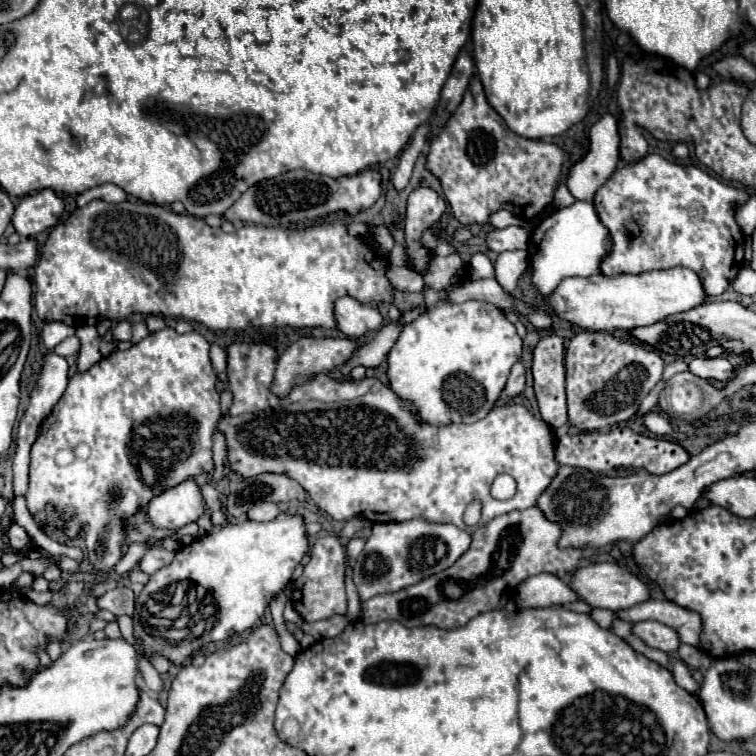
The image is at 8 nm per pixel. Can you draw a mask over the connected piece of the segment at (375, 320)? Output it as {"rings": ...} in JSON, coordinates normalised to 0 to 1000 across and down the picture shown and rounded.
{"rings":[[[454,392],[443,399],[443,423],[446,434],[462,447],[475,447],[485,439],[496,439],[507,429],[499,407],[480,405],[462,392]]]}

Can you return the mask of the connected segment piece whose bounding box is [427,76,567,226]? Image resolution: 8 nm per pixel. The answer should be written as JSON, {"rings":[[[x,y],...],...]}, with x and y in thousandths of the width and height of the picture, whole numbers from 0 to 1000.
{"rings":[[[626,101],[612,127],[612,135],[599,148],[586,175],[570,185],[565,222],[583,238],[589,265],[594,267],[602,288],[610,296],[620,299],[626,294],[644,296],[647,283],[663,275],[679,280],[692,291],[708,288],[721,272],[731,267],[731,251],[737,246],[742,217],[747,209],[750,209],[747,201],[739,198],[734,190],[726,188],[721,190],[718,185],[700,185],[700,183],[689,183],[687,177],[679,177],[668,167],[665,156],[652,146],[652,140],[647,140],[634,101]]]}

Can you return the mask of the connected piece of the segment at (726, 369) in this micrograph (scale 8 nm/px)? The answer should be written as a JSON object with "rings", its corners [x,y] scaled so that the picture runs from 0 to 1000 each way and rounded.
{"rings":[[[951,471],[951,474],[917,474],[911,479],[911,492],[922,495],[925,500],[933,503],[964,503],[970,500],[970,484],[962,474]]]}

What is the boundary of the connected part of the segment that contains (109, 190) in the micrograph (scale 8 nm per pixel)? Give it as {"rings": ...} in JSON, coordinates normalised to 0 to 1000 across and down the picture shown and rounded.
{"rings":[[[131,243],[131,246],[118,249],[118,251],[104,257],[102,259],[102,272],[112,272],[112,270],[118,270],[126,262],[134,262],[139,267],[152,267],[155,270],[155,267],[168,265],[168,257],[157,246],[152,246],[152,243]]]}

